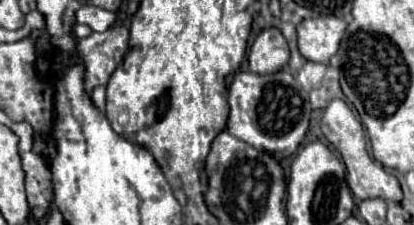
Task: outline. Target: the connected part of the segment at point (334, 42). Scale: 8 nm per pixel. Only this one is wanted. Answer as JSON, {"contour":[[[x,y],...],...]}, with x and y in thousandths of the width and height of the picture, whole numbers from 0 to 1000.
{"contour":[[[814,71],[732,89],[717,116],[727,249],[751,276],[795,284],[795,258],[819,222],[819,187],[833,151],[833,124],[838,124],[838,98]]]}

